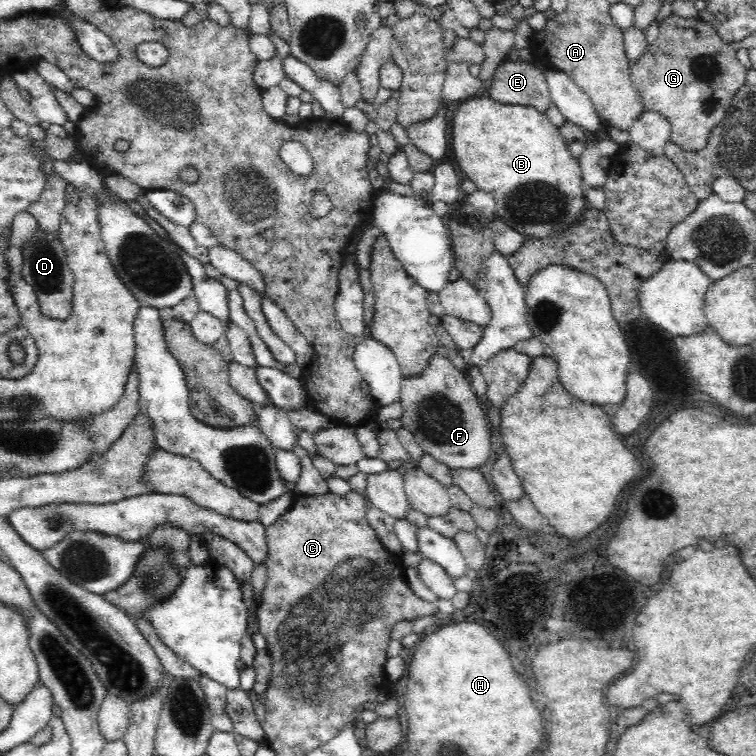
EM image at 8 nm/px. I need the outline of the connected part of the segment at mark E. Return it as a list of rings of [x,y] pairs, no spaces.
[[[506,59],[498,65],[492,78],[494,82],[489,93],[496,102],[534,107],[537,112],[542,114],[547,112],[547,108],[552,103],[547,78],[539,63],[532,64],[531,61],[513,62]]]

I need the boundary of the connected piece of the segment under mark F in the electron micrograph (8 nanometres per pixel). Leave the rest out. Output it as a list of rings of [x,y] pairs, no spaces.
[[[436,353],[418,376],[403,380],[399,394],[403,427],[414,435],[426,454],[445,464],[451,471],[478,469],[493,456],[490,453],[490,423],[485,406],[478,402],[478,398],[466,372],[456,369],[450,359]]]

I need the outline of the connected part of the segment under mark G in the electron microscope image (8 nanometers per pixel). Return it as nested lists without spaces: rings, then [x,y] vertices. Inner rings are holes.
[[[672,13],[659,23],[658,37],[648,45],[648,52],[631,64],[631,81],[641,96],[645,111],[659,113],[671,125],[670,141],[685,152],[698,152],[707,146],[712,130],[728,114],[734,95],[746,84],[746,70],[738,59],[736,50],[724,42],[715,28],[702,18],[684,18]]]

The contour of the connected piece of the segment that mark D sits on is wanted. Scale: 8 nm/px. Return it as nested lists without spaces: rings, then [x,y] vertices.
[[[37,225],[33,235],[21,245],[21,259],[24,260],[21,274],[33,288],[41,314],[48,317],[50,322],[66,320],[72,314],[73,272],[67,264],[67,253],[59,237]]]

